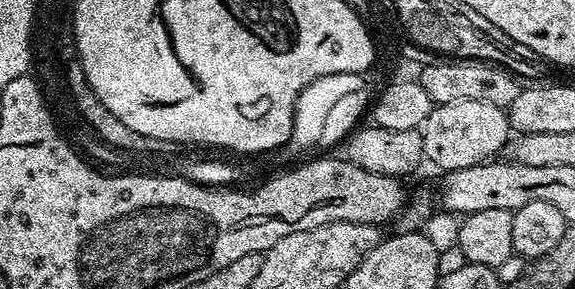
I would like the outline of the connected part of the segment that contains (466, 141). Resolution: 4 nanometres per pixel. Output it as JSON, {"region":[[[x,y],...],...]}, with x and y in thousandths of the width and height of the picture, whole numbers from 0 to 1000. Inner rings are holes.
{"region":[[[809,343],[795,356],[757,363],[736,419],[732,457],[737,547],[765,571],[770,592],[783,592],[837,571],[873,533],[892,450],[889,415],[871,370],[857,370],[857,356],[837,356],[830,343]]]}

